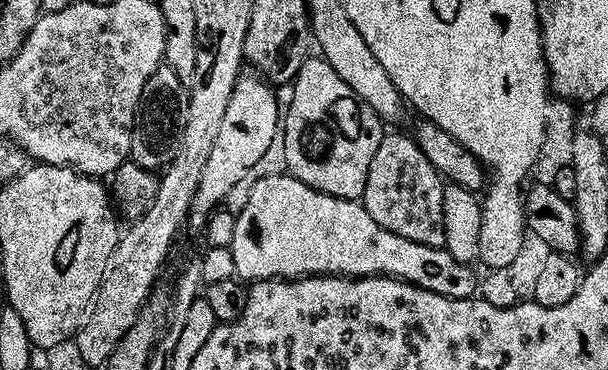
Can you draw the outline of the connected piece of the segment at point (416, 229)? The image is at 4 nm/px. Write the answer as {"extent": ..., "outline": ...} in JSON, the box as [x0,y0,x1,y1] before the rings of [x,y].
{"extent":[361,131,446,248],"outline":[[[391,131],[380,142],[361,201],[383,229],[403,237],[404,240],[415,241],[416,244],[427,245],[429,248],[439,248],[446,243],[443,217],[446,186],[441,175],[419,149],[416,140],[412,136]]]}

